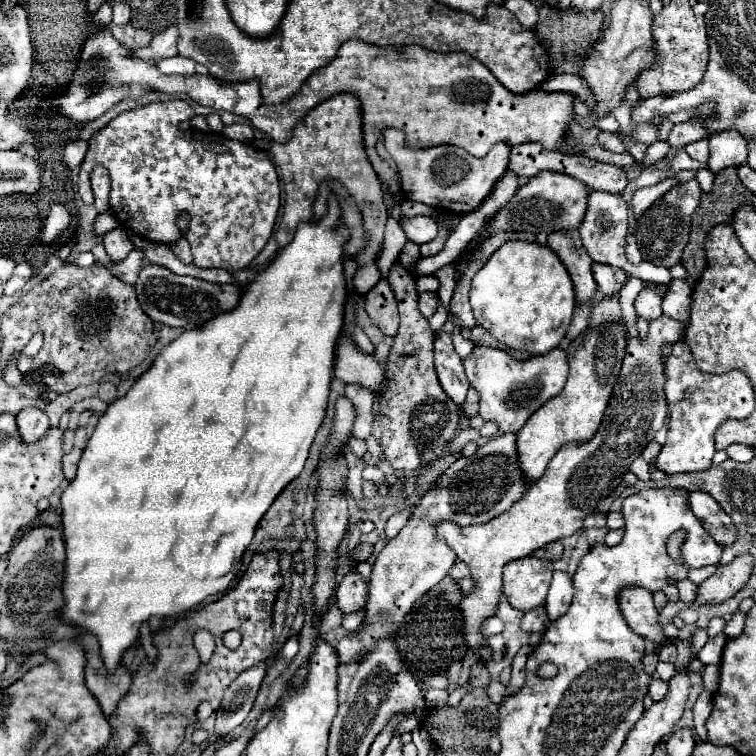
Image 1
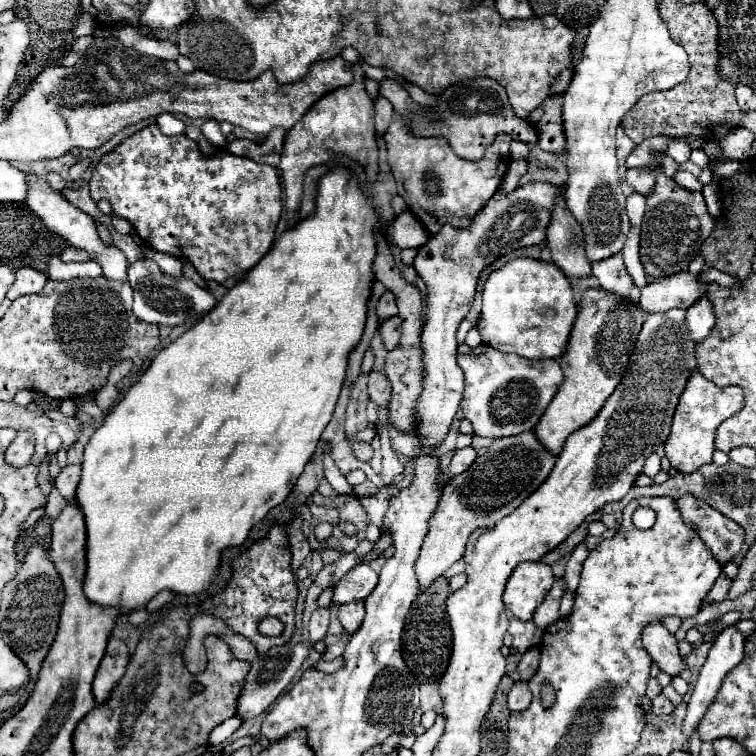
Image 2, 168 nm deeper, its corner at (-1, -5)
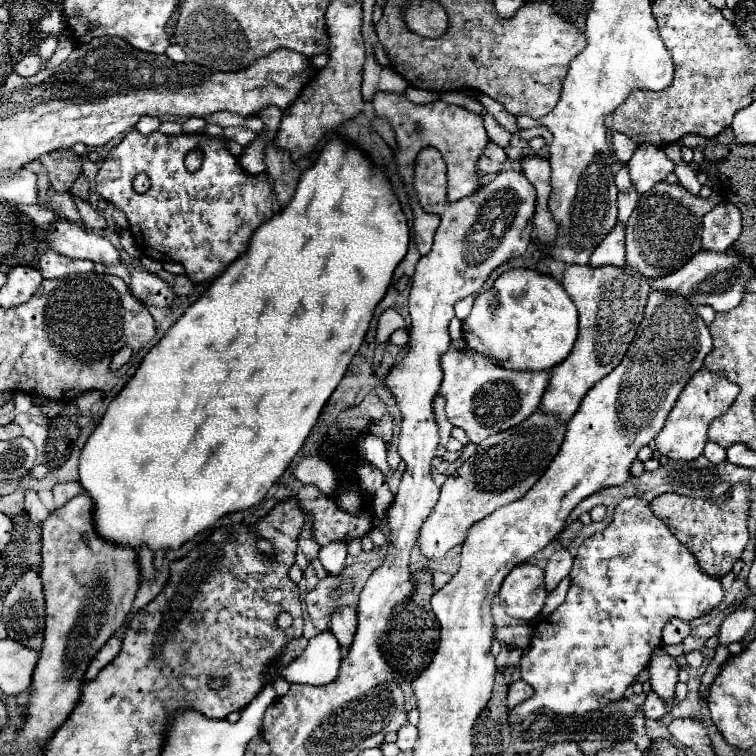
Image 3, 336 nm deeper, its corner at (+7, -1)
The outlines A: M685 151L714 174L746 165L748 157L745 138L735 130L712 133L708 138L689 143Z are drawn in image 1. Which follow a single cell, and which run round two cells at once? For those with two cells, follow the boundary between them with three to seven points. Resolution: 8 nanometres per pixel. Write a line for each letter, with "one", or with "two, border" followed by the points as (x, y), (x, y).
A: two, border (708, 137), (709, 154), (706, 164)

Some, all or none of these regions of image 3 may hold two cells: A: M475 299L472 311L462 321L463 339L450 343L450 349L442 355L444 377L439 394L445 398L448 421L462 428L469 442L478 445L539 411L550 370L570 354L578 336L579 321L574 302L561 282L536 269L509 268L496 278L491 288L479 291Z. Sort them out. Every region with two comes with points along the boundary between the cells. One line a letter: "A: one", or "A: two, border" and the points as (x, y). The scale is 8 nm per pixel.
A: two, border (463, 338), (471, 347), (505, 366), (513, 369), (546, 369), (549, 371)

